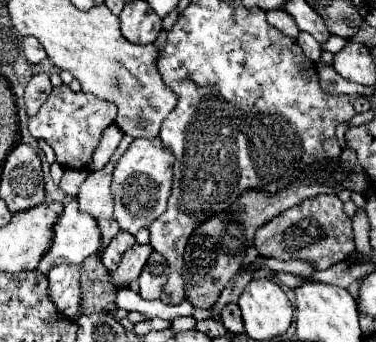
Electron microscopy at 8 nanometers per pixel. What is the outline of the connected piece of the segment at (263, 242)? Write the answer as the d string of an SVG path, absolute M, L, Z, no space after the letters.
M333 194L305 200L299 206L281 212L257 230L253 244L259 256L279 260L301 258L313 262L317 270L325 270L337 262L343 262L355 250L351 218L343 212L343 202Z

